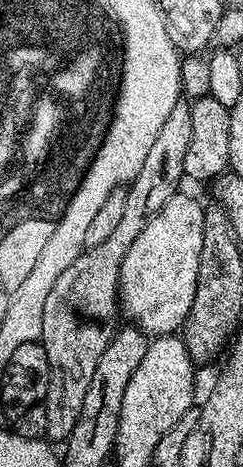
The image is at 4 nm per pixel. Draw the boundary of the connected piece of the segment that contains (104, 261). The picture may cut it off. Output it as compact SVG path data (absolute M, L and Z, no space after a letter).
M187 101L177 102L166 124L162 124L142 168L138 168L138 176L127 187L122 220L118 220L112 235L102 240L102 244L89 246L81 252L74 264L54 280L54 288L50 288L50 296L46 296L46 308L42 308L40 317L40 342L50 360L50 388L42 404L46 408L46 435L53 443L63 443L70 432L74 432L74 424L80 422L82 403L86 401L90 380L94 380L98 360L102 360L102 352L106 352L118 329L120 269L130 244L138 240L138 232L142 232L150 215L161 210L181 189L180 182L185 181L184 161L186 148L190 148L191 111Z

